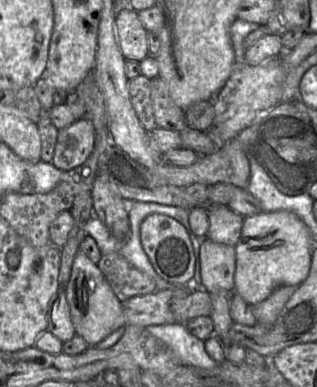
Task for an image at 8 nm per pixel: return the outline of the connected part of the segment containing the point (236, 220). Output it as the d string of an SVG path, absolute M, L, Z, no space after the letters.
M215 205L208 210L209 228L205 238L214 242L236 246L246 217L231 210L227 205Z

